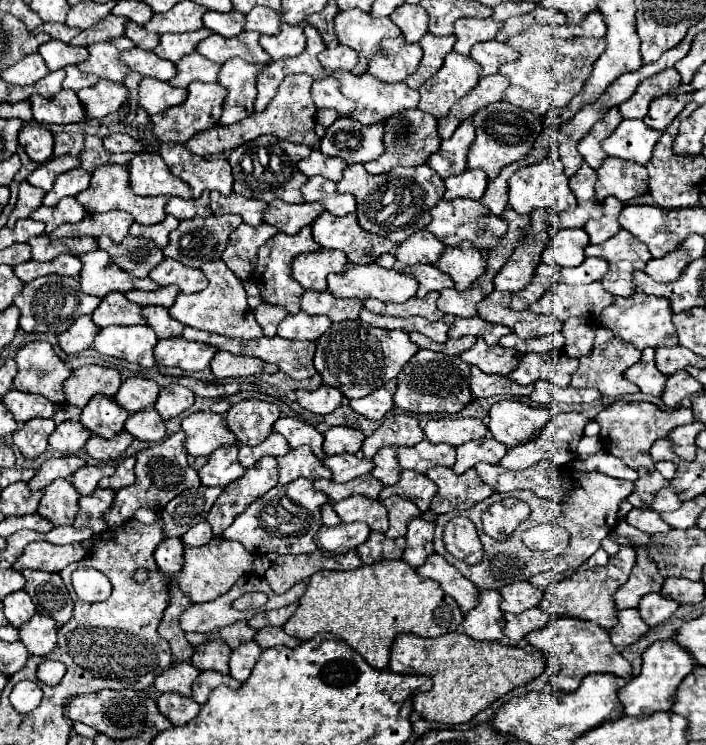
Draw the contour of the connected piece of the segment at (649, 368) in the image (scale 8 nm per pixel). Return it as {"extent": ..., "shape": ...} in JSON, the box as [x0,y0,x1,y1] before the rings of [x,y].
{"extent":[624,348,668,396],"shape":[[[654,348],[642,350],[642,358],[624,372],[624,378],[634,382],[640,388],[640,392],[660,396],[668,378],[662,376],[662,372],[658,372],[654,364],[654,354],[656,354]]]}

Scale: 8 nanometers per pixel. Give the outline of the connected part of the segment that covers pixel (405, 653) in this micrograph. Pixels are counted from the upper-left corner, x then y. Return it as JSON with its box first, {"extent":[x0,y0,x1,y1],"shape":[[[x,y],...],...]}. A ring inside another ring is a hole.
{"extent":[390,632,544,726],"shape":[[[452,632],[438,638],[420,638],[398,634],[390,648],[390,672],[426,674],[432,678],[430,692],[414,696],[414,710],[430,722],[454,726],[470,722],[480,710],[496,702],[510,690],[538,678],[544,670],[542,652],[524,652],[522,648],[502,646],[500,642],[476,642],[466,634]]]}

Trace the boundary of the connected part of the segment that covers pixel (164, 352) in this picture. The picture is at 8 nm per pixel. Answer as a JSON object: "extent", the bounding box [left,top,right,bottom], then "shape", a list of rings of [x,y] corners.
{"extent":[154,338,218,370],"shape":[[[168,338],[158,340],[154,346],[154,358],[160,366],[178,366],[182,370],[204,370],[210,366],[210,360],[214,358],[218,350],[214,350],[210,344],[200,342],[188,342],[184,338]]]}

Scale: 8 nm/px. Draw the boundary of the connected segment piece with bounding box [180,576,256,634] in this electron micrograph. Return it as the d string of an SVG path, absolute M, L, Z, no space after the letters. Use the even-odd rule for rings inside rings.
M242 576L230 592L226 592L224 596L212 600L212 602L204 602L204 604L194 604L190 606L186 612L182 612L180 616L180 628L184 632L204 632L204 634L210 634L222 626L228 626L232 622L238 622L238 620L246 620L250 616L256 614L256 610L248 610L248 612L240 612L240 610L234 610L232 608L232 602L246 594L244 592L244 578Z

